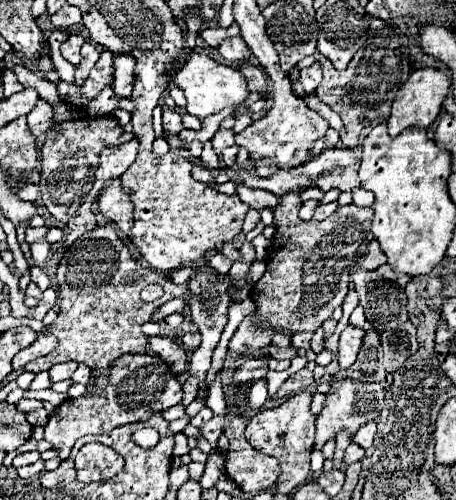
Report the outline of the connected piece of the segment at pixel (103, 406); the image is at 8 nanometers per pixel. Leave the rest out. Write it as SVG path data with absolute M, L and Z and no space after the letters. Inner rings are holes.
M124 354L114 362L110 372L110 384L106 390L98 392L94 382L88 384L88 394L80 398L68 398L62 406L58 406L46 428L44 440L52 444L52 448L60 454L62 460L68 458L74 442L86 434L106 434L112 428L144 422L152 414L162 412L170 406L176 406L182 400L182 382L180 376L172 376L168 372L168 364L160 360L156 354Z

